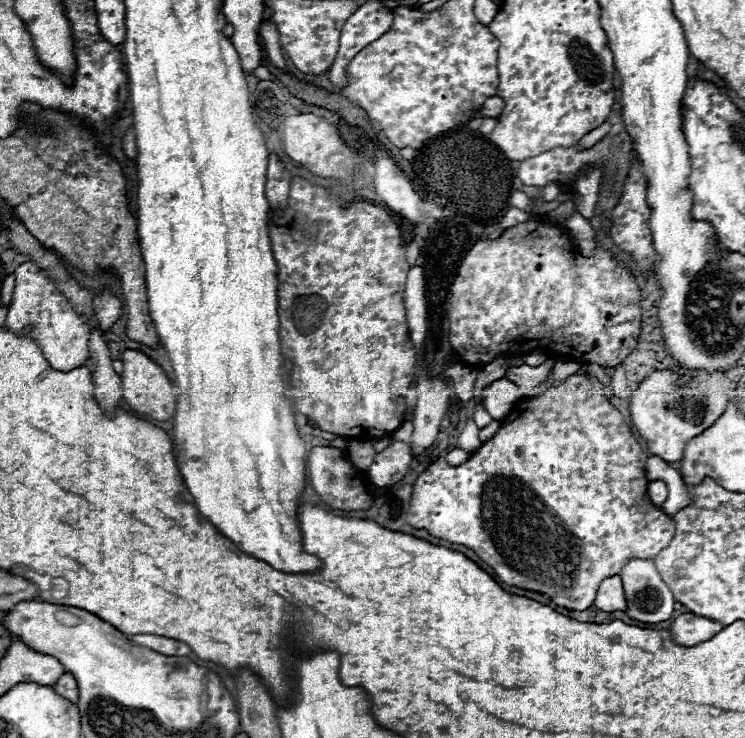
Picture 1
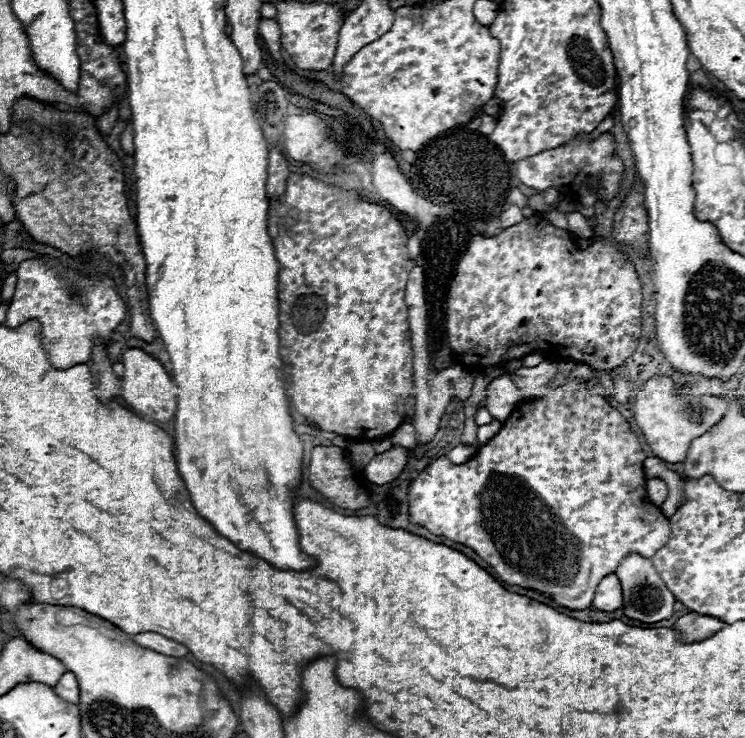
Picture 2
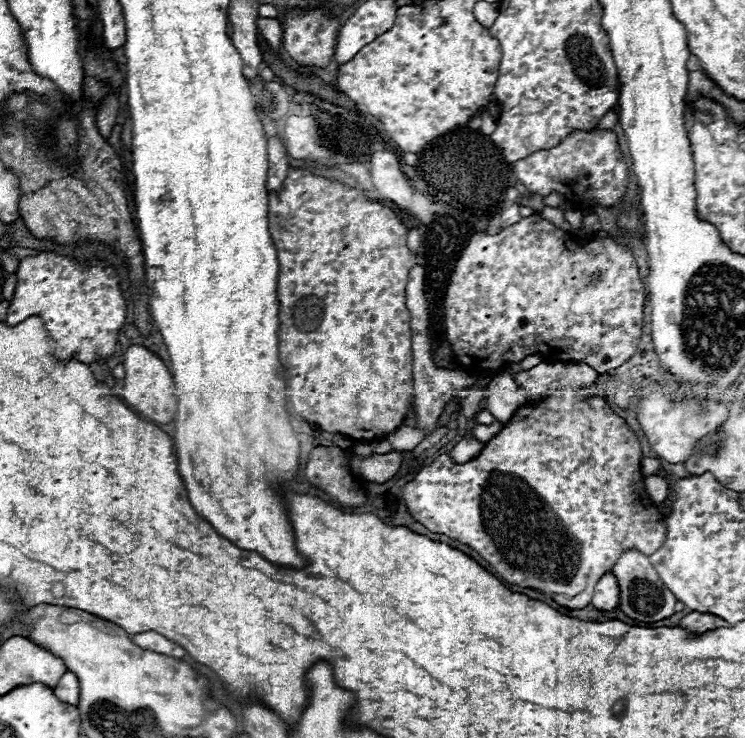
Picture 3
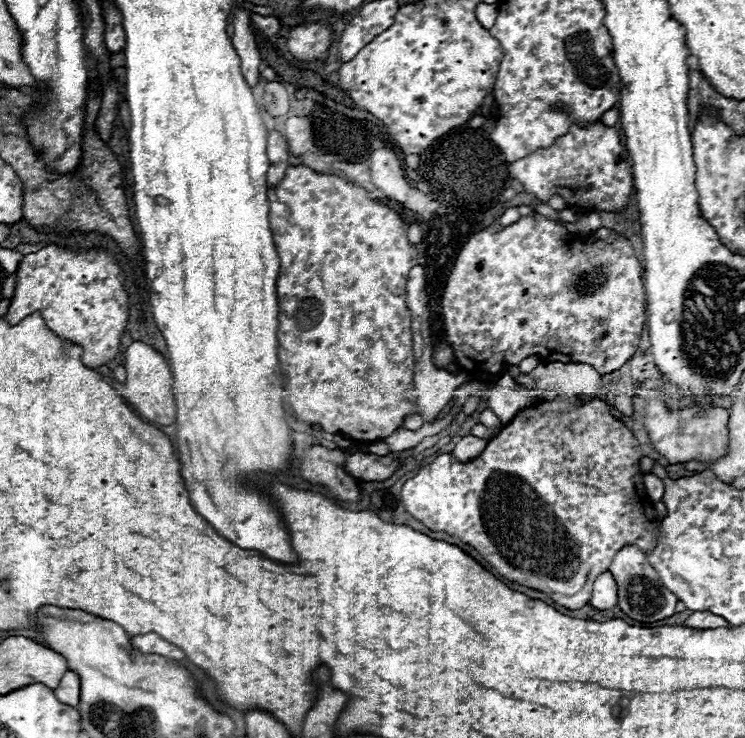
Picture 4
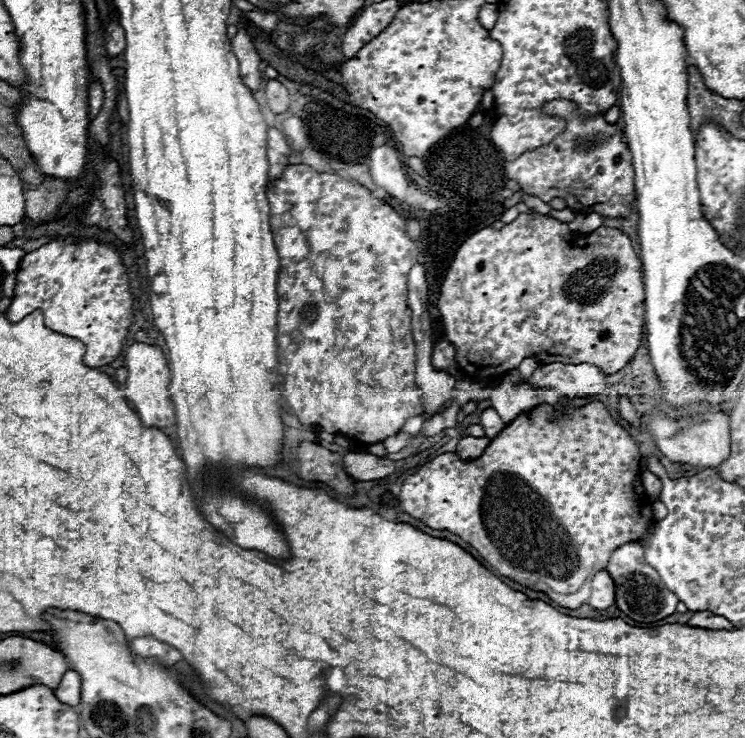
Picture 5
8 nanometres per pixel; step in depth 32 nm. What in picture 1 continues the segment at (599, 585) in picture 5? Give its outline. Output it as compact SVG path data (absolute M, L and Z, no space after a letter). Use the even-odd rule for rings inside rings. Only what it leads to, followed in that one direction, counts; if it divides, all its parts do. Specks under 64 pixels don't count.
M608 576L602 580L594 606L604 612L616 612L616 610L626 610L626 598L624 598L624 588L620 576Z

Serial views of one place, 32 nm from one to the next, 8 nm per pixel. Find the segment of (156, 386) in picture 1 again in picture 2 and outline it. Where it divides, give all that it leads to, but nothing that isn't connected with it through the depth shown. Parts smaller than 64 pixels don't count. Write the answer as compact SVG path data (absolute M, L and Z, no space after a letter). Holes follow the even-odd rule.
M128 348L122 356L122 364L124 376L120 396L124 398L124 402L146 418L152 418L156 422L170 422L176 414L176 386L168 376L166 368L156 358L146 354L142 348Z

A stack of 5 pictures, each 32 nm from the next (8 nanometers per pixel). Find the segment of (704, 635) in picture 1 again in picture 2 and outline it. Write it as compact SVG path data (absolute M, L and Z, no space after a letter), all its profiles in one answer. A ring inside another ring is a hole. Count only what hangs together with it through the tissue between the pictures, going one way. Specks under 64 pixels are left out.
M690 612L686 616L682 616L674 628L680 630L684 634L684 640L686 642L694 642L694 640L702 640L714 632L718 632L720 628L724 628L726 624L718 618L712 618L712 616L702 616L702 614L696 614L696 612Z

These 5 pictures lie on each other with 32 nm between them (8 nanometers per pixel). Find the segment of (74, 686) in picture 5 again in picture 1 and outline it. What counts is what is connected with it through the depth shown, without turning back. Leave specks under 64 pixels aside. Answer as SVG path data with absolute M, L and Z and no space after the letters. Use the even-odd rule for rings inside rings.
M70 672L62 674L60 680L58 680L52 688L54 688L56 694L60 694L62 698L66 698L66 700L70 700L70 702L74 702L74 704L78 702L78 684L76 684L74 676L70 676Z

